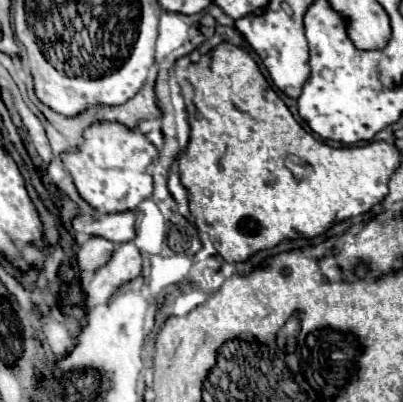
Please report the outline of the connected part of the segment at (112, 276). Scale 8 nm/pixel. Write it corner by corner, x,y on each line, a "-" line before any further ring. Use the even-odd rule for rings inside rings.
122,243
116,247
112,259
104,269
98,269
94,273
94,279
90,281
88,287
82,289
84,293
84,309
90,311
96,305
104,305
110,301
110,297
128,281
140,277
142,273
142,257
136,245

